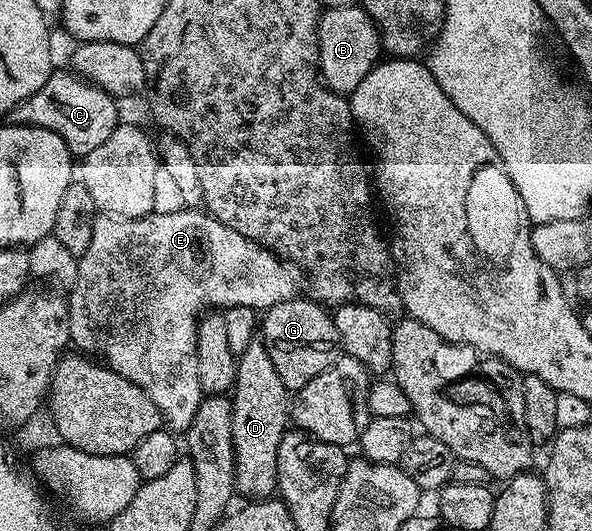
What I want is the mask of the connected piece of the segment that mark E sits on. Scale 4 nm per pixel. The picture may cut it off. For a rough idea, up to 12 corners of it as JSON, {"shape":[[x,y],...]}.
{"shape":[[210,212],[96,215],[71,344],[175,434],[208,310],[300,295]]}

